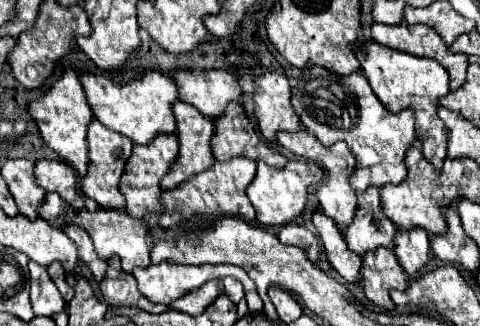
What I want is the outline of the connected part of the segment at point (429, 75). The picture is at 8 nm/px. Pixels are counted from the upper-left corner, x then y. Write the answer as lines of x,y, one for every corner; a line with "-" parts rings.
372,39
364,41
364,49
356,51
356,57
362,65
362,71
374,91
374,95
380,99
380,103
390,111
390,113
400,113
404,109
412,109
416,119
418,119
418,139
422,143
422,153
424,157
440,169
442,163
446,161
446,143
448,143
448,131
442,119
438,119
438,101
440,97
450,93
450,79
444,67
438,61
424,59
424,57
414,57
402,51
394,51
390,47
382,47

